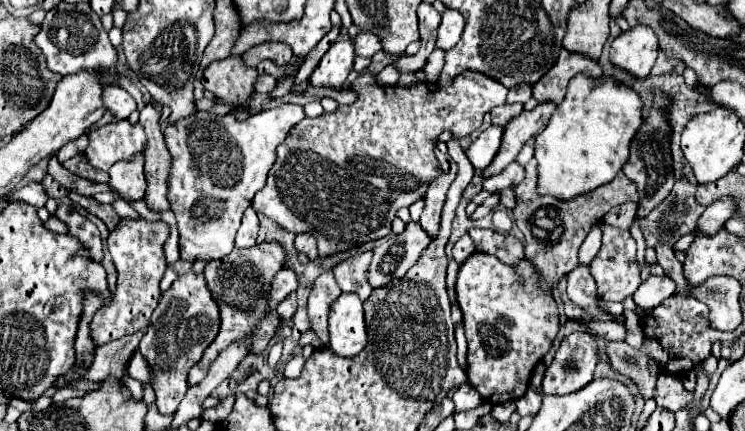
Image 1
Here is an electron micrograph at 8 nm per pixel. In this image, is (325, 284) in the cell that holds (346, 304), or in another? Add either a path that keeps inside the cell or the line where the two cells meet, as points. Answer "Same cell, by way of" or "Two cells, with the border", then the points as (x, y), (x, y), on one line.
Two cells, with the border (328, 345), (330, 340), (328, 315), (330, 309), (332, 309), (333, 302), (336, 302), (342, 293)

